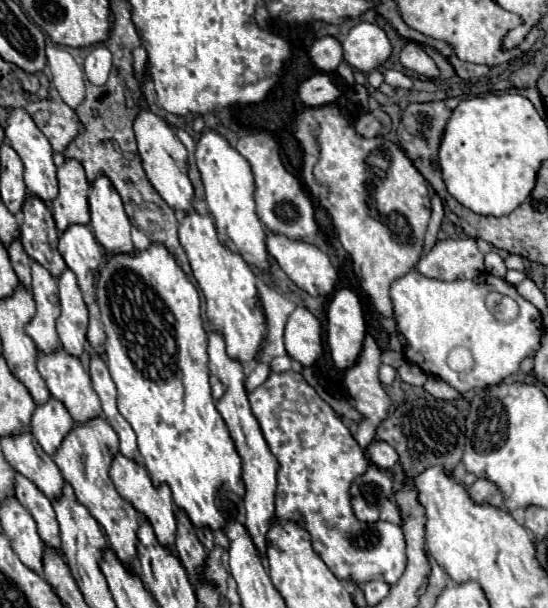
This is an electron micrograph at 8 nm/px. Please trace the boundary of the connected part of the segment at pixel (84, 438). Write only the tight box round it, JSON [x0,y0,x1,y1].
[53,416,137,570]

